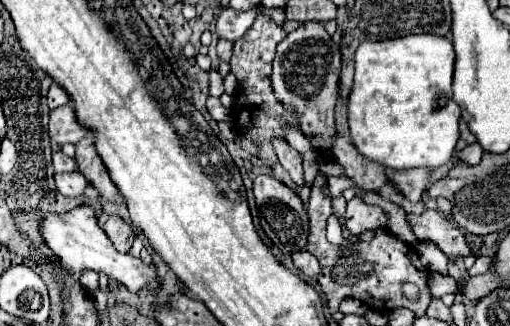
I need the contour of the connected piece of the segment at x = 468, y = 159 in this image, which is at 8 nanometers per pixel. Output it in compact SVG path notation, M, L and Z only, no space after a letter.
M475 142L473 145L467 145L463 151L457 151L457 159L467 163L467 165L477 165L483 157L483 149L479 143Z

